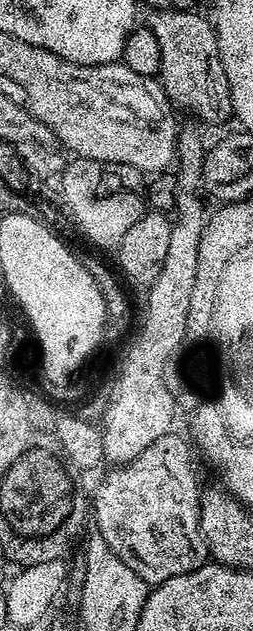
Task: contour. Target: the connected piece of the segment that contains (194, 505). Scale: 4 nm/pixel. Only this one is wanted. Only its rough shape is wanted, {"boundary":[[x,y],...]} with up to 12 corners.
{"boundary":[[191,444],[107,470],[92,523],[147,585],[208,561]]}

